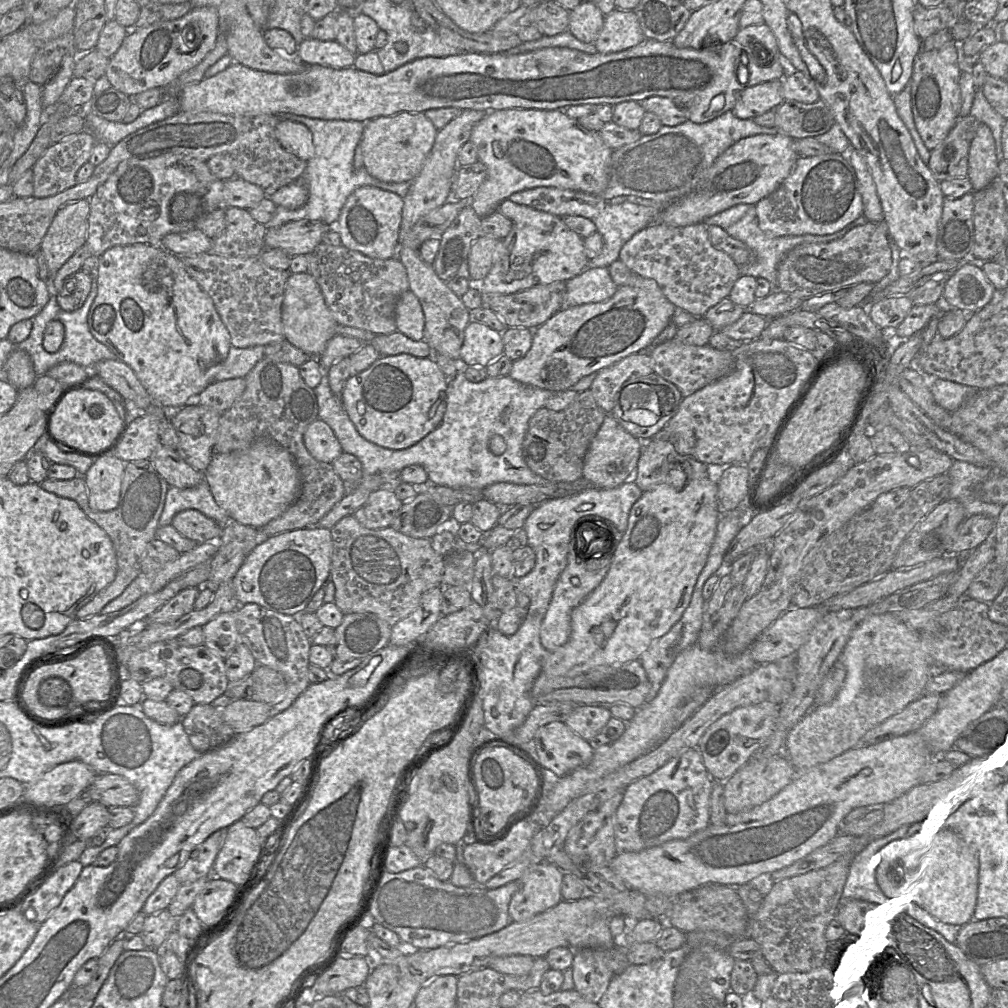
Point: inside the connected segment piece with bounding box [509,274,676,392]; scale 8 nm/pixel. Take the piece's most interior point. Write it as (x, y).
(573, 343)

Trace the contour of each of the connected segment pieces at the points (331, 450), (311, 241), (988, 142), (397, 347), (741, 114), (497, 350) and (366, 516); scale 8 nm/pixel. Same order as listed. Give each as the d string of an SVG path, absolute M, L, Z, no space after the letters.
M316 419L306 428L304 443L309 453L320 462L332 463L343 453L333 430L320 419Z
M301 219L297 221L289 221L280 226L267 229L264 237L265 248L280 248L290 257L299 254L309 254L322 242L323 235L330 228L331 226L318 220Z
M979 123L971 141L968 157L968 175L973 191L980 191L998 179L998 159L990 129Z
M400 331L376 335L369 343L381 356L407 353L415 357L432 358L432 350L424 340L412 340Z
M783 80L748 87L738 95L732 112L741 119L753 119L775 109L783 101Z
M471 319L464 332L460 365L486 367L501 355L504 355L502 333Z
M391 486L371 491L366 503L353 516L369 529L389 527L403 502L396 496Z

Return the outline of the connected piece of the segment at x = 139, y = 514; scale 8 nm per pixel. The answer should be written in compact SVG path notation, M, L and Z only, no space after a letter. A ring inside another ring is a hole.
M149 459L125 463L119 504L114 510L107 512L96 511L90 507L88 489L82 475L65 480L46 478L40 483L40 486L50 493L77 502L86 516L102 528L113 542L117 556L116 577L112 583L77 611L76 618L84 619L100 614L105 605L120 596L126 587L141 574L143 554L147 545L156 538L158 521L170 486Z

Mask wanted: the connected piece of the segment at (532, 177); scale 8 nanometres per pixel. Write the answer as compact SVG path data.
M506 109L486 112L487 115L473 128L470 136L470 142L473 143L477 149L478 160L487 168L487 177L485 181L481 184L473 197L471 197L471 207L481 218L484 218L493 211L498 210L500 203L508 199L508 197L512 194L523 190L537 187L554 187L559 189L582 191L589 194L600 194L607 188L609 183L612 149L604 143L599 132L586 129L579 124L576 119L569 118L564 111L561 110Z

